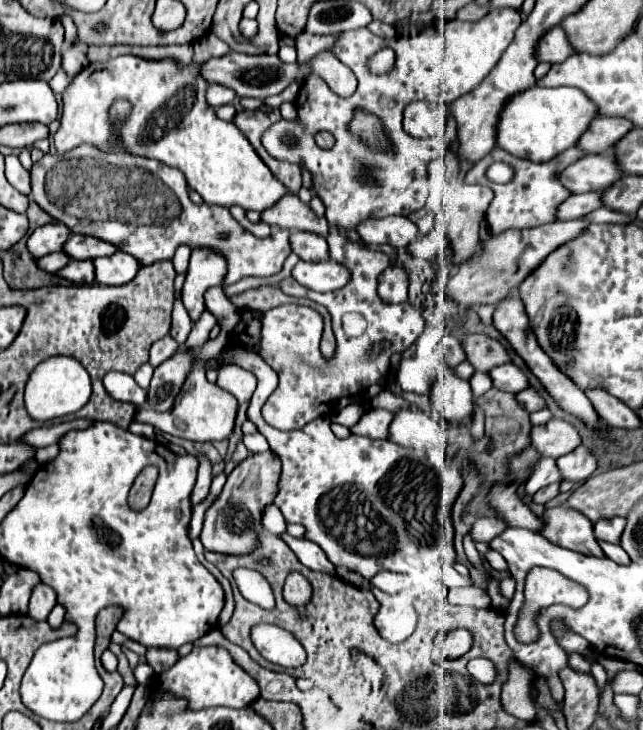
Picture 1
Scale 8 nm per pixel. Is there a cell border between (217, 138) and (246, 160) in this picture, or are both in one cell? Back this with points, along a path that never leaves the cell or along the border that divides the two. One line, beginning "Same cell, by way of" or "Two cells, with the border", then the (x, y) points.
Same cell, by way of (215, 149)

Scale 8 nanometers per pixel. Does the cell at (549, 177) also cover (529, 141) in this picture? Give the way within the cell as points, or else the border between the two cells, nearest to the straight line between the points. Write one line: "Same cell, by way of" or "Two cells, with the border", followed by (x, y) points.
Two cells, with the border (495, 148), (503, 148), (507, 153), (515, 157), (530, 159), (535, 163), (544, 163), (554, 159), (563, 151), (576, 146)

